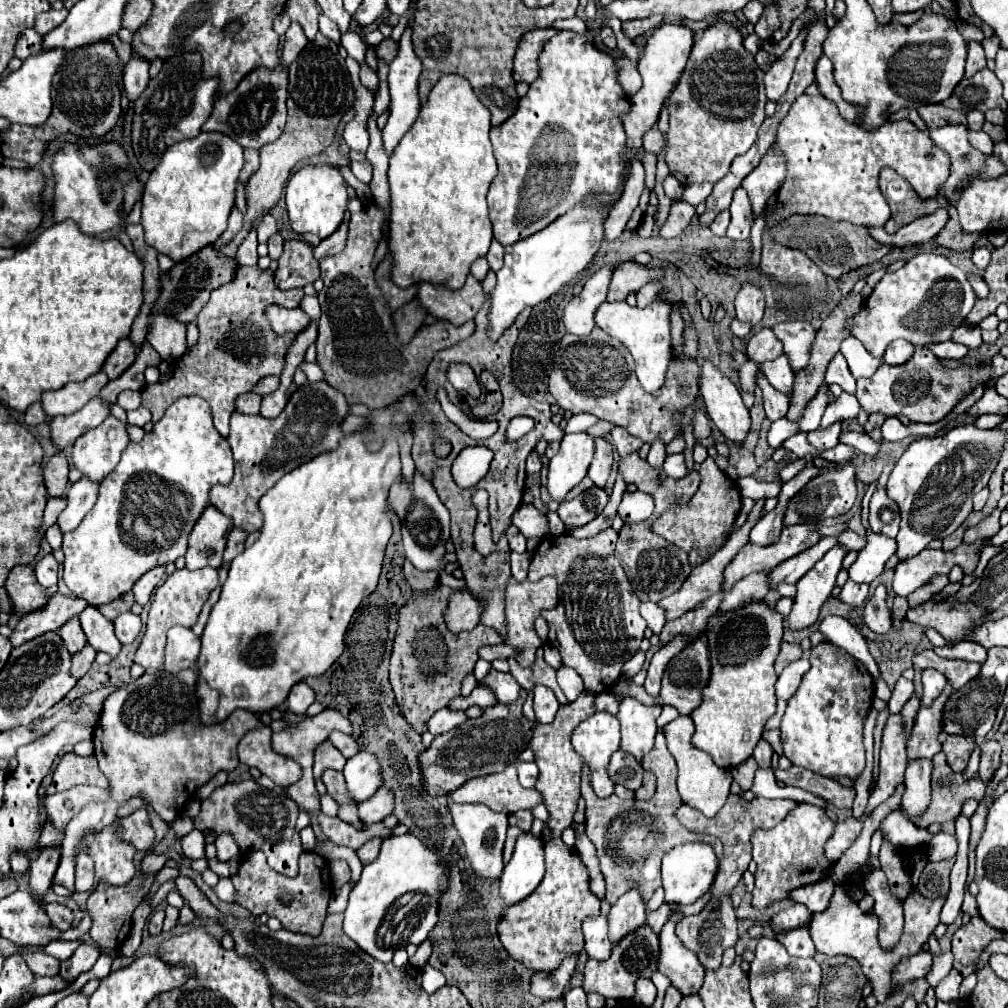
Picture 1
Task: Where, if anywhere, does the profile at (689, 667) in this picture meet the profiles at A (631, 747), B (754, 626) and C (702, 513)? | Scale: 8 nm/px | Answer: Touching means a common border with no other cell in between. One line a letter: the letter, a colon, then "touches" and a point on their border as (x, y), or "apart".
A: touches (643, 702)
B: touches (709, 676)
C: apart

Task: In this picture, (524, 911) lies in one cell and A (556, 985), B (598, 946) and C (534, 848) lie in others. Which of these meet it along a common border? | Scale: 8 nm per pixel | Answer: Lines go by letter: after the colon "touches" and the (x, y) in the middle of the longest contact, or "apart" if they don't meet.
A: touches (557, 966)
B: touches (582, 929)
C: touches (539, 882)

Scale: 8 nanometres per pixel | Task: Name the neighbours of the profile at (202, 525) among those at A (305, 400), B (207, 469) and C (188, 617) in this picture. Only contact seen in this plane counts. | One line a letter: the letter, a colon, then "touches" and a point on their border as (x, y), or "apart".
A: touches (223, 513)
B: touches (192, 527)
C: touches (201, 568)

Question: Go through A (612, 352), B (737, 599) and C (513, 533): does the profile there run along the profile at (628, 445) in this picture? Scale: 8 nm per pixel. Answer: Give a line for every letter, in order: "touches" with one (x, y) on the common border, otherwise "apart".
A: touches (629, 433)
B: apart
C: apart

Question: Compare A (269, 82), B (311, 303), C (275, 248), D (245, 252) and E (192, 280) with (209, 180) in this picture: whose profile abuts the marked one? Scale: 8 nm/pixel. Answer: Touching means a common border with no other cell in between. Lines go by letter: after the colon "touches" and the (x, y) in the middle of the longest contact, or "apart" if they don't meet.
A: touches (225, 133)
B: apart
C: apart
D: apart
E: touches (195, 250)

